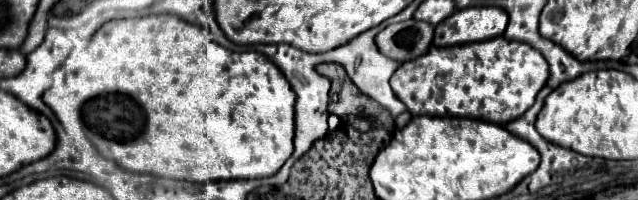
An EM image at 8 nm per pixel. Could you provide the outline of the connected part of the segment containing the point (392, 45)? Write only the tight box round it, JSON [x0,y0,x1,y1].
[375,19,433,63]

